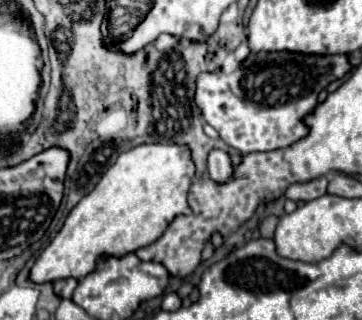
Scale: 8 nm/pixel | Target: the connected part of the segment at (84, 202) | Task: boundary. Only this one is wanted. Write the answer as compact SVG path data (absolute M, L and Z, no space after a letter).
M144 144L122 152L118 160L108 168L108 172L100 178L96 188L70 210L62 230L30 268L30 280L34 284L56 282L62 278L82 280L86 274L96 270L98 258L122 258L126 254L136 252L138 248L156 242L178 214L188 212L186 194L192 184L194 170L196 168L192 164L192 158L188 156L188 148L180 148L178 144Z

